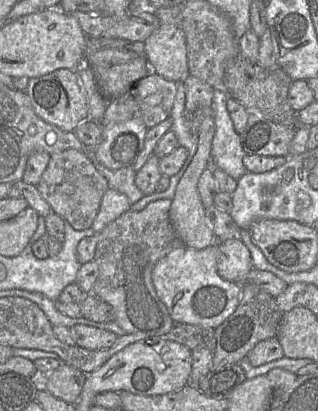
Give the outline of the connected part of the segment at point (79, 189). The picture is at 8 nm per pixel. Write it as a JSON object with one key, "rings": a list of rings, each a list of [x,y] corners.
{"rings":[[[67,149],[50,155],[48,166],[36,185],[52,212],[66,220],[75,230],[89,229],[95,220],[102,198],[109,188],[106,178],[84,153]]]}

